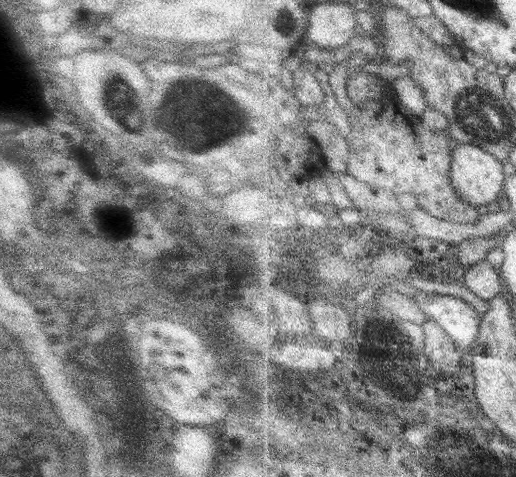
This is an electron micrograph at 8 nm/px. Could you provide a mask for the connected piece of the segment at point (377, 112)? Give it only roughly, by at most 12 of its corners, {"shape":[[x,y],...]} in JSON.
{"shape":[[395,90],[348,112],[348,172],[478,224],[452,182],[456,149]]}

